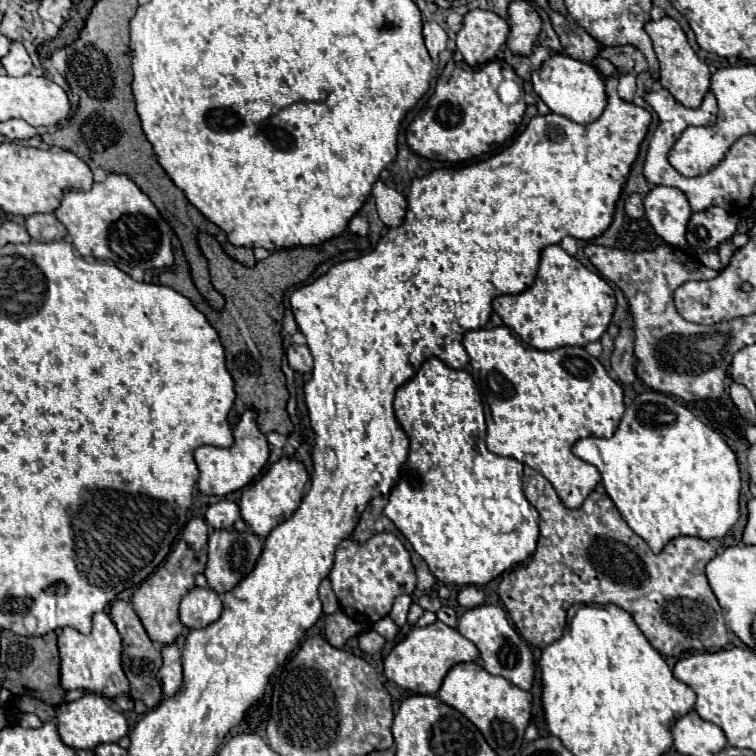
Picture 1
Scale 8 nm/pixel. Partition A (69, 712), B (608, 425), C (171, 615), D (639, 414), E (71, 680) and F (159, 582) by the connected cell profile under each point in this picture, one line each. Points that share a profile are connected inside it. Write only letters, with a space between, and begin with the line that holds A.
A
B
C F
D
E

